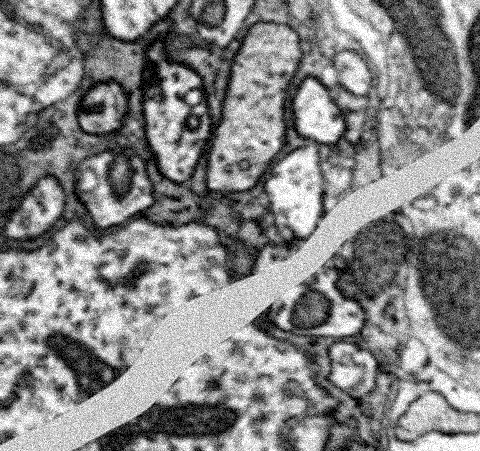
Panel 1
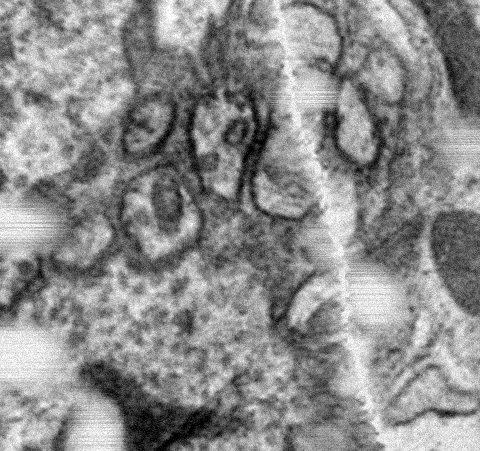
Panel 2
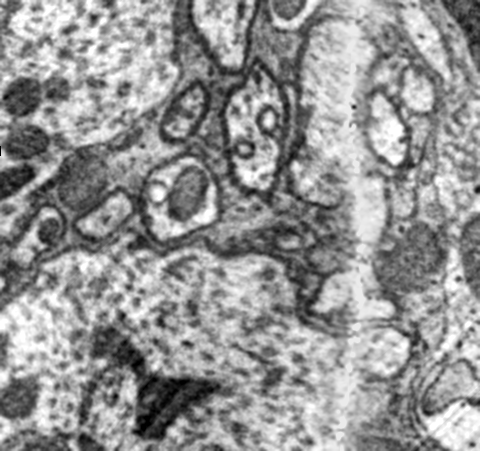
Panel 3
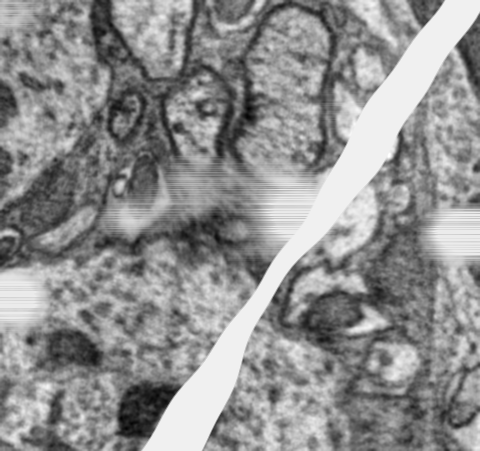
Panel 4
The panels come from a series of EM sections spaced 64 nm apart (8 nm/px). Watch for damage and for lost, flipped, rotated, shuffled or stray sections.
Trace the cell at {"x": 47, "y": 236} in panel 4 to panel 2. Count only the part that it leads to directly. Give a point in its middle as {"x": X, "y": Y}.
{"x": 91, "y": 239}

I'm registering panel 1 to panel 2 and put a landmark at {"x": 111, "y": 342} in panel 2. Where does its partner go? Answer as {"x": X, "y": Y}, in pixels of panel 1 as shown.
{"x": 61, "y": 313}

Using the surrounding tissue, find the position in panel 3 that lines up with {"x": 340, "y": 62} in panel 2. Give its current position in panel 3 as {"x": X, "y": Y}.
{"x": 373, "y": 68}

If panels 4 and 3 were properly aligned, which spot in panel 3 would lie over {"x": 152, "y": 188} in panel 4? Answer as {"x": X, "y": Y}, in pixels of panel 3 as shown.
{"x": 193, "y": 207}

